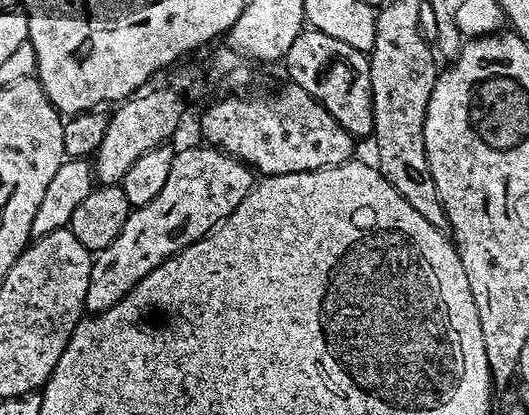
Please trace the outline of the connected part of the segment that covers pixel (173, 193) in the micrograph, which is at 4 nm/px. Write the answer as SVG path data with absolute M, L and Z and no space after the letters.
M201 146L202 148L178 148L172 158L172 170L168 173L168 179L160 194L148 202L148 206L140 206L131 211L128 222L124 222L124 230L116 234L116 242L112 242L103 252L93 257L94 265L92 274L88 278L88 294L86 295L86 312L97 314L107 312L120 298L124 298L134 289L156 266L163 264L168 258L172 258L177 252L182 252L188 246L192 246L197 240L202 240L210 235L222 221L226 220L244 202L251 188L256 183L256 176L242 161L230 156L221 148L213 146Z

